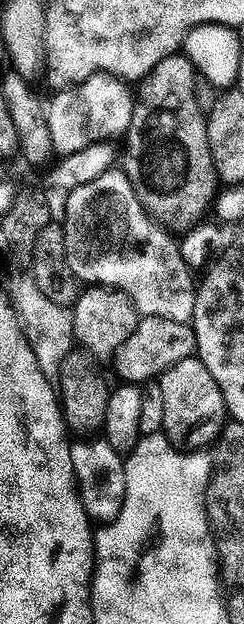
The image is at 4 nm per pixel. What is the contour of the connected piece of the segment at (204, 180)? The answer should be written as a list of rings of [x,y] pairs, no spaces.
[[[185,54],[164,56],[137,83],[132,120],[124,135],[126,147],[120,150],[120,168],[128,176],[140,204],[157,222],[174,232],[197,227],[203,221],[202,209],[209,202],[211,205],[216,194],[206,114],[196,104],[194,95],[198,79]]]

